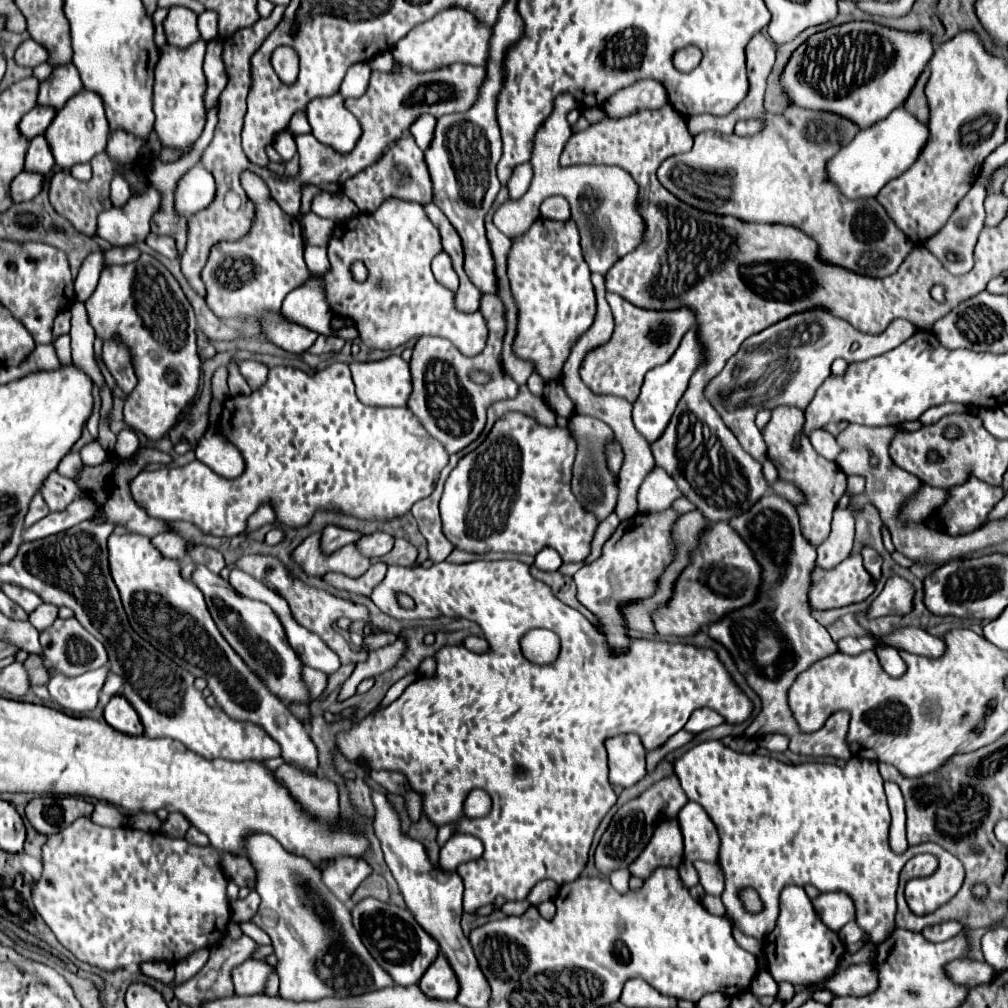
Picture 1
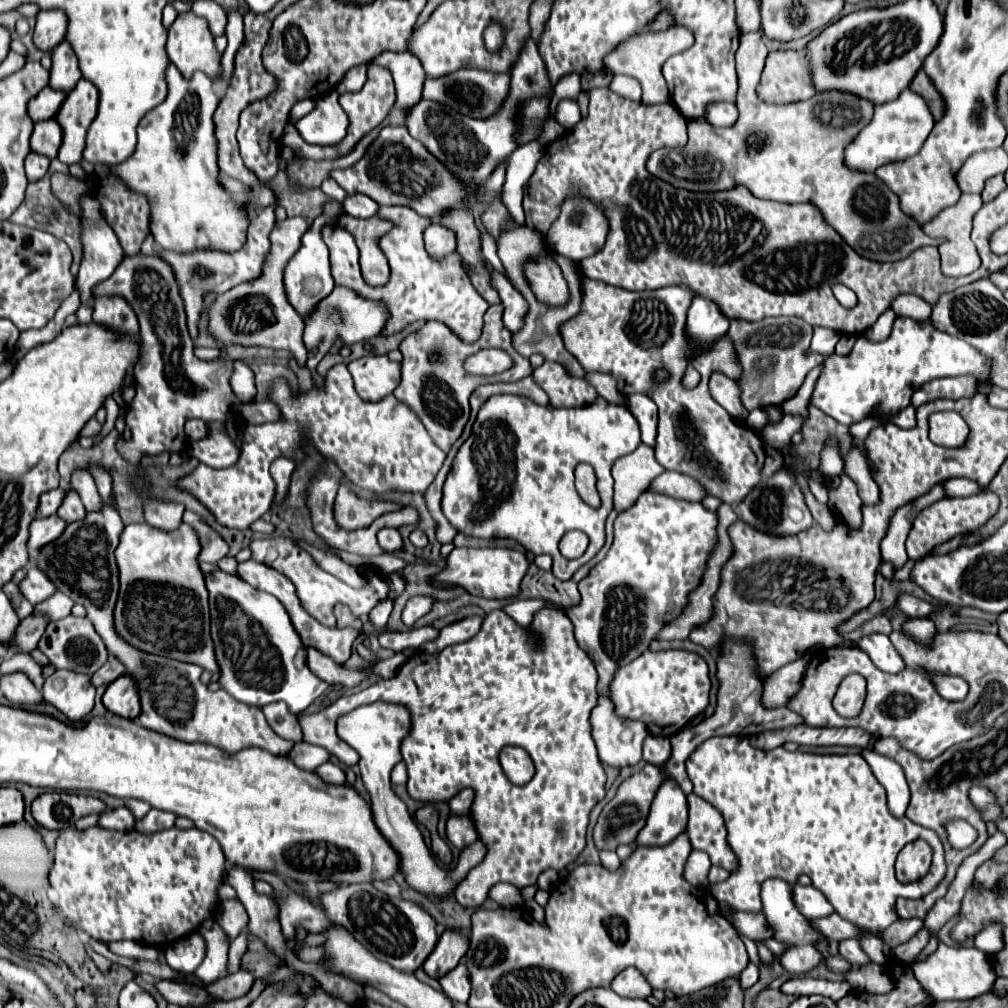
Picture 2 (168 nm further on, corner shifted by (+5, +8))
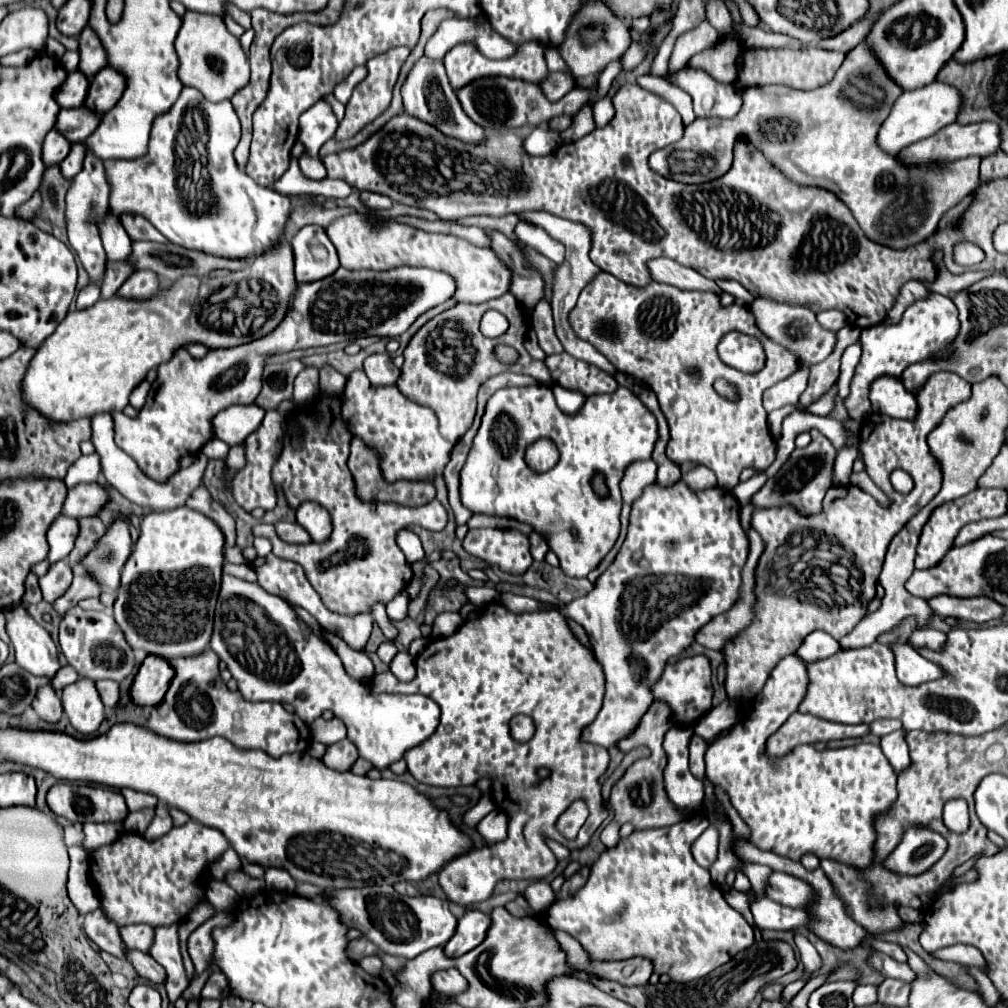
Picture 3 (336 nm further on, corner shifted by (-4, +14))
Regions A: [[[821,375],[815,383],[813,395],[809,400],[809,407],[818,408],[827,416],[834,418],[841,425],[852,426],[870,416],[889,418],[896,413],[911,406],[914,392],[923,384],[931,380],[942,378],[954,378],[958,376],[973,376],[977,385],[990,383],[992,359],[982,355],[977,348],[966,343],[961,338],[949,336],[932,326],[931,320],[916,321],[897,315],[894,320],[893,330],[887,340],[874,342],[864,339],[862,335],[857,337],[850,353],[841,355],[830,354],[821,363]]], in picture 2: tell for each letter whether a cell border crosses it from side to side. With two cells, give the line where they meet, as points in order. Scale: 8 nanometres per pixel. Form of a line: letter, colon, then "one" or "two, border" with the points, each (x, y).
A: one

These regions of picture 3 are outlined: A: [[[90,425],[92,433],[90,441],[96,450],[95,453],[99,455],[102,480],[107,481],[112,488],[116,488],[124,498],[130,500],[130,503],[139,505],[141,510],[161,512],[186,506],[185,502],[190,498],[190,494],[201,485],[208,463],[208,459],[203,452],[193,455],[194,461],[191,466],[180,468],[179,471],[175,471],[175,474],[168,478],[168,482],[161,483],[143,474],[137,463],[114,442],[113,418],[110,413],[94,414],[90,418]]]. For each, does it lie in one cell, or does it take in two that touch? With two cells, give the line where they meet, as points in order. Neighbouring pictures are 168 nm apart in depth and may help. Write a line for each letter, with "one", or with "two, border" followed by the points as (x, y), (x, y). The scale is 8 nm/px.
A: one

